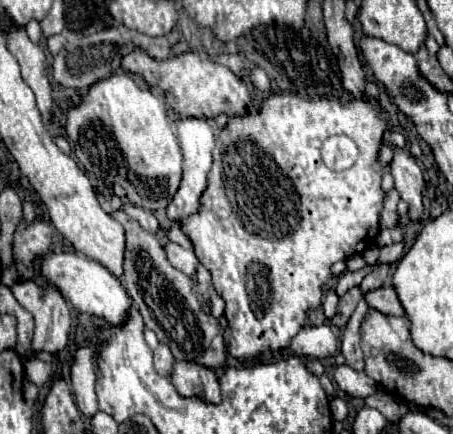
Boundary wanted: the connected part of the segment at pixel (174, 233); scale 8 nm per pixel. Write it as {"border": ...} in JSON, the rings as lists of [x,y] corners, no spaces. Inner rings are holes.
{"border":[[[171,224],[169,226],[169,232],[167,232],[167,238],[171,238],[173,242],[177,242],[177,244],[181,244],[183,248],[187,248],[187,250],[193,250],[193,244],[191,244],[191,240],[179,230],[179,226],[177,224]]]}

